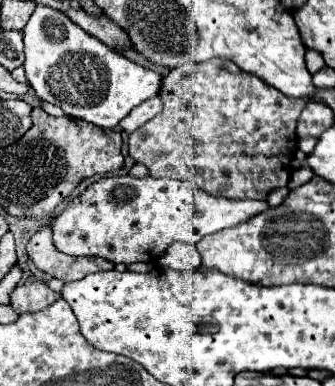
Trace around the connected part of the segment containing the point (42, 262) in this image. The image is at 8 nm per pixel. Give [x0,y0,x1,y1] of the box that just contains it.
[26,226,114,282]

